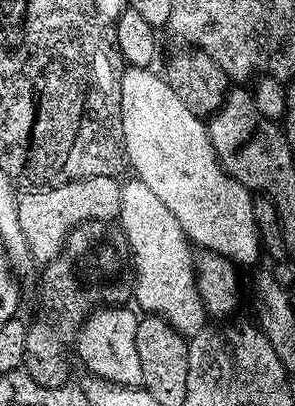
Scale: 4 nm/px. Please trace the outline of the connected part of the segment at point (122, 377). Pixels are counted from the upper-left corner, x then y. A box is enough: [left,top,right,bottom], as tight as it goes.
[75,305,142,385]

